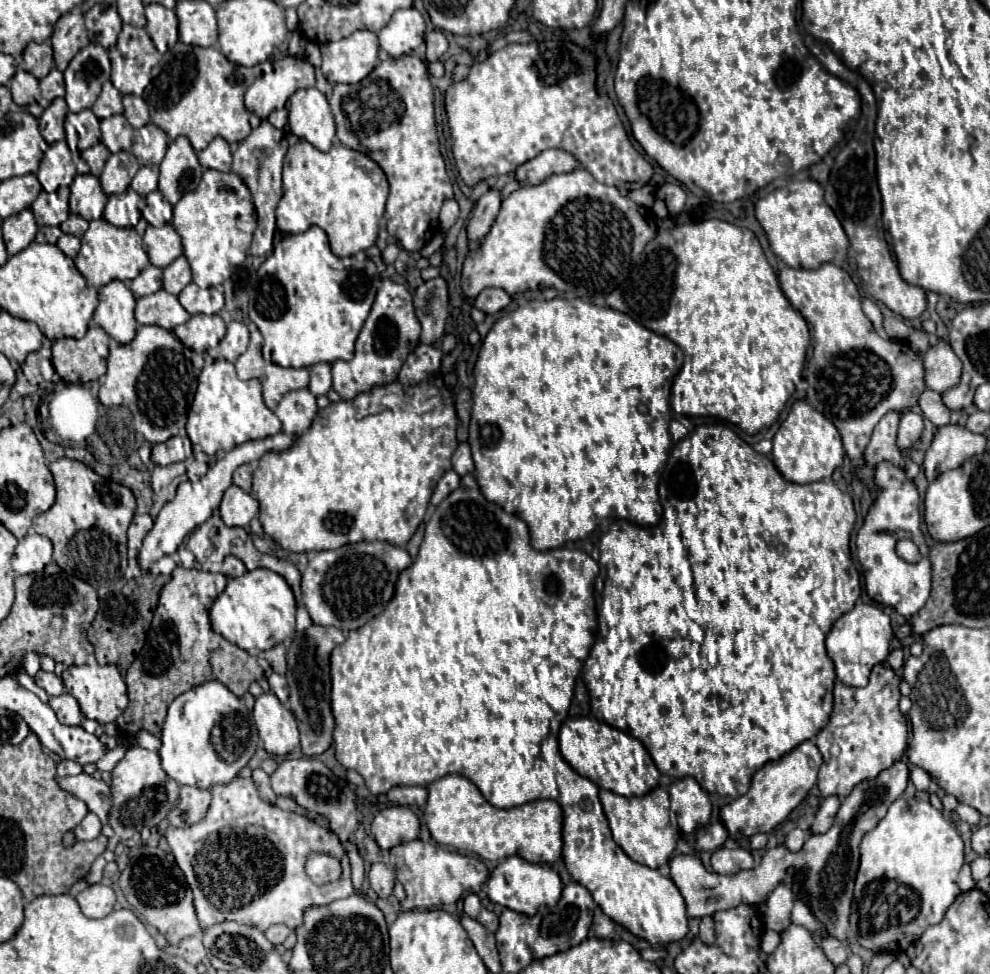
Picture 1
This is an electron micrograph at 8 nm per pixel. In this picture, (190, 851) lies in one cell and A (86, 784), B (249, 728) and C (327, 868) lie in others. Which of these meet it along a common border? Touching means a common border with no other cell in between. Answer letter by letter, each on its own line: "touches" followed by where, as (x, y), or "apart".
A: apart
B: touches (224, 784)
C: touches (308, 875)

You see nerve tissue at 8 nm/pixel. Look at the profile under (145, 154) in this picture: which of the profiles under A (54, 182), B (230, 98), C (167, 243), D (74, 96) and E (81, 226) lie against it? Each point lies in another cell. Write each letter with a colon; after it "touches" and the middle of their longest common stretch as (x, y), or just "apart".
A: apart
B: touches (162, 130)
C: apart
D: apart
E: apart

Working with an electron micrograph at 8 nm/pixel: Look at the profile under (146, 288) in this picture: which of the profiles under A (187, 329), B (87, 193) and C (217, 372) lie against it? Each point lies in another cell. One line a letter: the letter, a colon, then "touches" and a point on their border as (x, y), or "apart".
A: apart
B: apart
C: apart

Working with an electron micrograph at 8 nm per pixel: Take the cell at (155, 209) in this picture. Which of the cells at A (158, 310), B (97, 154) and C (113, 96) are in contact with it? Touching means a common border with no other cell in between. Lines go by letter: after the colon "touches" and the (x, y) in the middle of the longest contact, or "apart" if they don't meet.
A: apart
B: apart
C: apart

